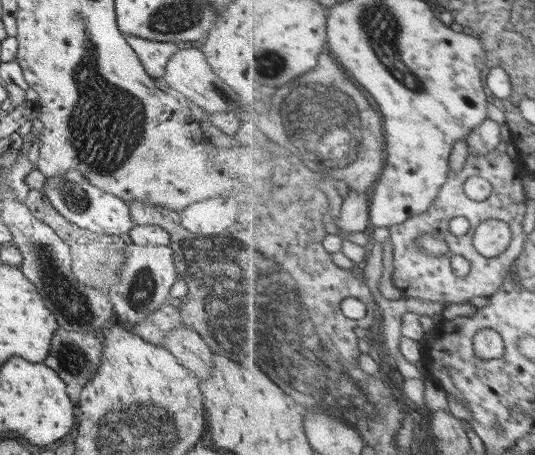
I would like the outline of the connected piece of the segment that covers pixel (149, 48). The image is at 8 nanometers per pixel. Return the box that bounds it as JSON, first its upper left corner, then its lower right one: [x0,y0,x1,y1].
[126,36,179,79]

